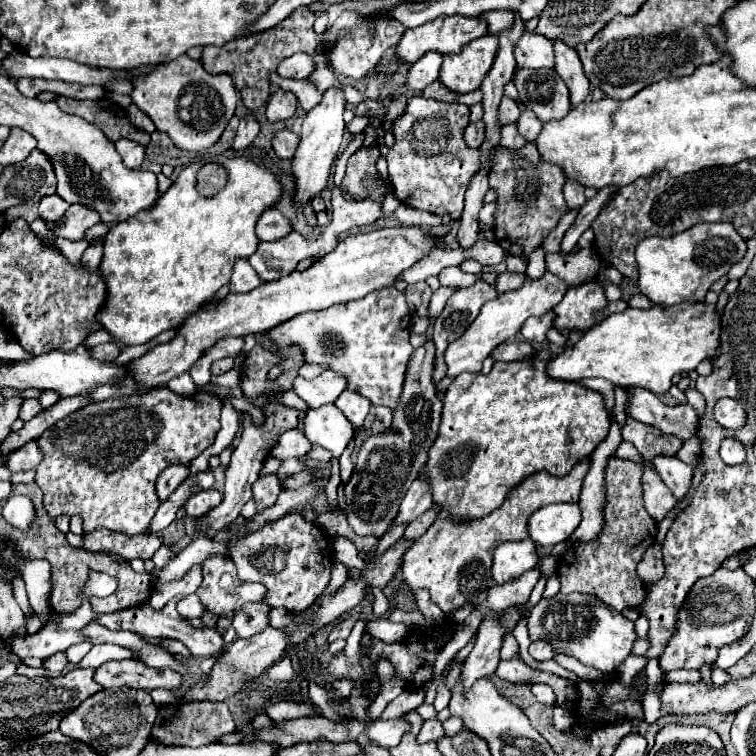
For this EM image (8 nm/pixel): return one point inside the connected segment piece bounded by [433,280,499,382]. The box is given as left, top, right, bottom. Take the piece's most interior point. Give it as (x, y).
(462, 308)

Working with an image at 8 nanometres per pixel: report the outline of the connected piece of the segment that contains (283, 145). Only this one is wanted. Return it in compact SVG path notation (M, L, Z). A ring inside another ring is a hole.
M279 130L275 136L273 136L273 150L279 158L293 158L293 152L299 144L299 138L297 134L293 134L291 130Z

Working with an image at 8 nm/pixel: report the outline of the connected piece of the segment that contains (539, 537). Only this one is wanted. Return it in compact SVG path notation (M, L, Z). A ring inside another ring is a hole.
M551 504L533 512L527 520L529 538L539 546L555 546L569 540L581 522L577 504Z

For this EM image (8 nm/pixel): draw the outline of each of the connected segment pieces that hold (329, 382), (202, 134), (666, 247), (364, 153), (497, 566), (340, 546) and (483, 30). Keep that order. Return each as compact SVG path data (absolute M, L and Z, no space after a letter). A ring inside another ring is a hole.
M321 372L313 380L305 380L297 376L293 380L293 392L307 402L309 408L319 408L323 404L331 404L345 390L345 378L337 372Z
M181 56L167 64L159 64L153 72L133 80L131 98L157 126L159 132L169 134L177 148L199 152L213 146L231 120L237 104L237 90L231 76L209 74L201 62Z
M703 222L675 236L651 236L641 240L635 248L639 264L639 290L653 304L673 306L681 302L699 302L705 298L709 286L725 276L747 252L745 240L729 222Z
M369 146L369 148L357 150L347 162L343 188L349 190L359 200L365 198L365 186L361 184L363 176L365 174L377 174L377 168L375 168L375 160L377 158L379 158L379 148L377 146Z
M531 540L503 542L493 552L493 580L497 584L515 580L523 572L535 568L537 562L539 562L539 556Z
M335 536L335 555L334 560L343 563L348 569L358 568L360 570L365 568L364 560L358 555L353 542L343 536Z
M439 16L431 22L425 22L423 26L405 30L399 44L395 46L395 56L397 60L405 62L405 64L413 64L415 60L419 60L425 52L433 50L433 52L441 52L441 54L459 54L463 50L465 44L469 44L471 40L479 38L487 34L487 24L479 18L467 18L467 16Z

